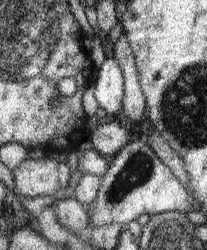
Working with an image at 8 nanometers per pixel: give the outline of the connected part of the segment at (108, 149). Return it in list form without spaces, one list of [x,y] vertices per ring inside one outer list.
[[[118,120],[99,124],[93,130],[90,142],[102,156],[111,159],[130,143],[130,129],[124,128]]]

